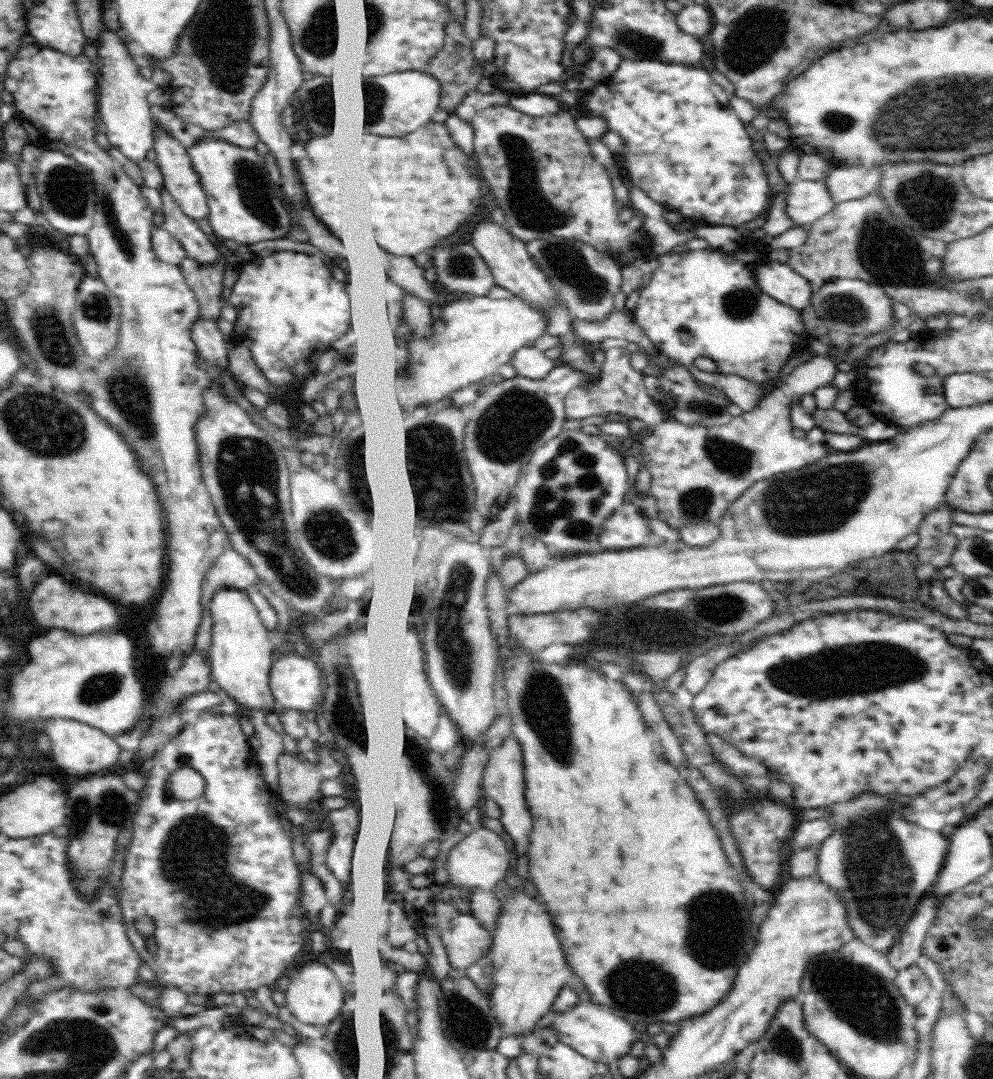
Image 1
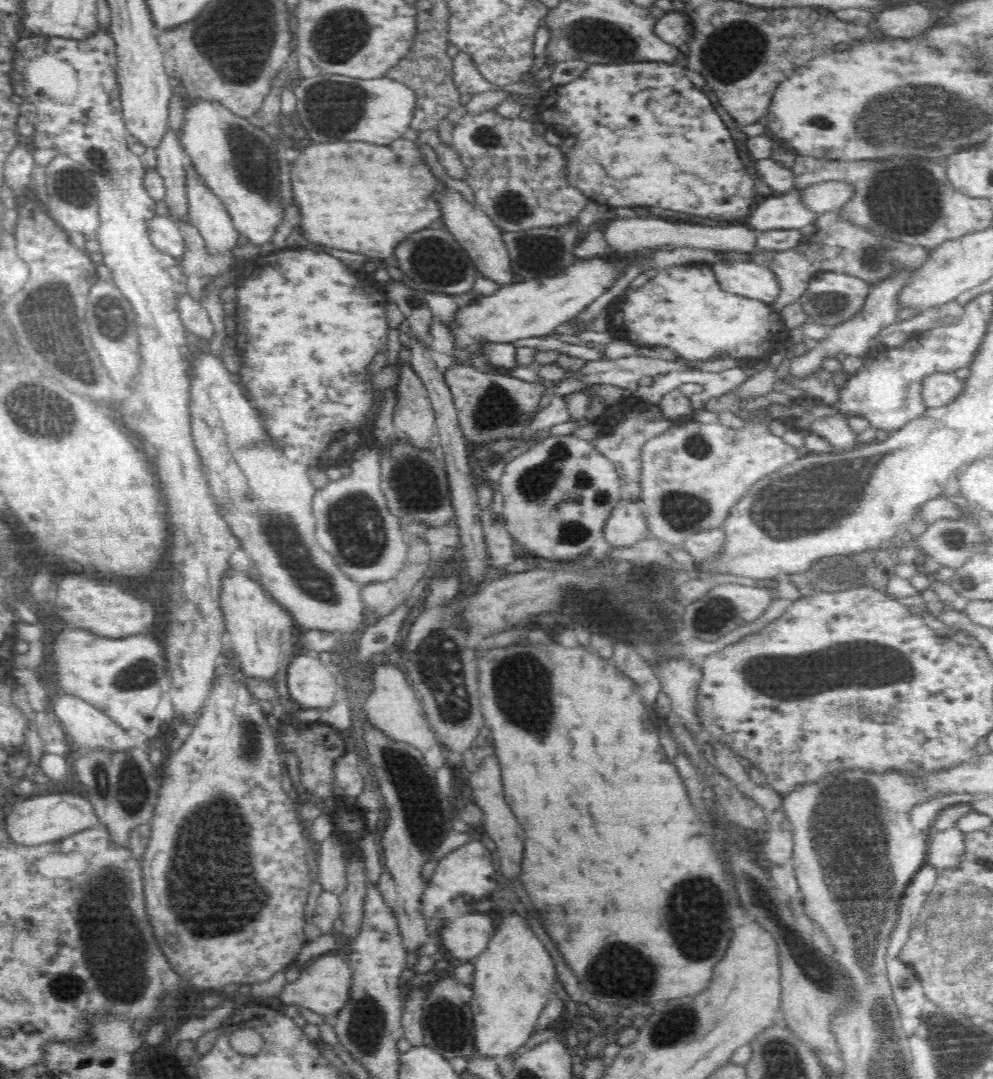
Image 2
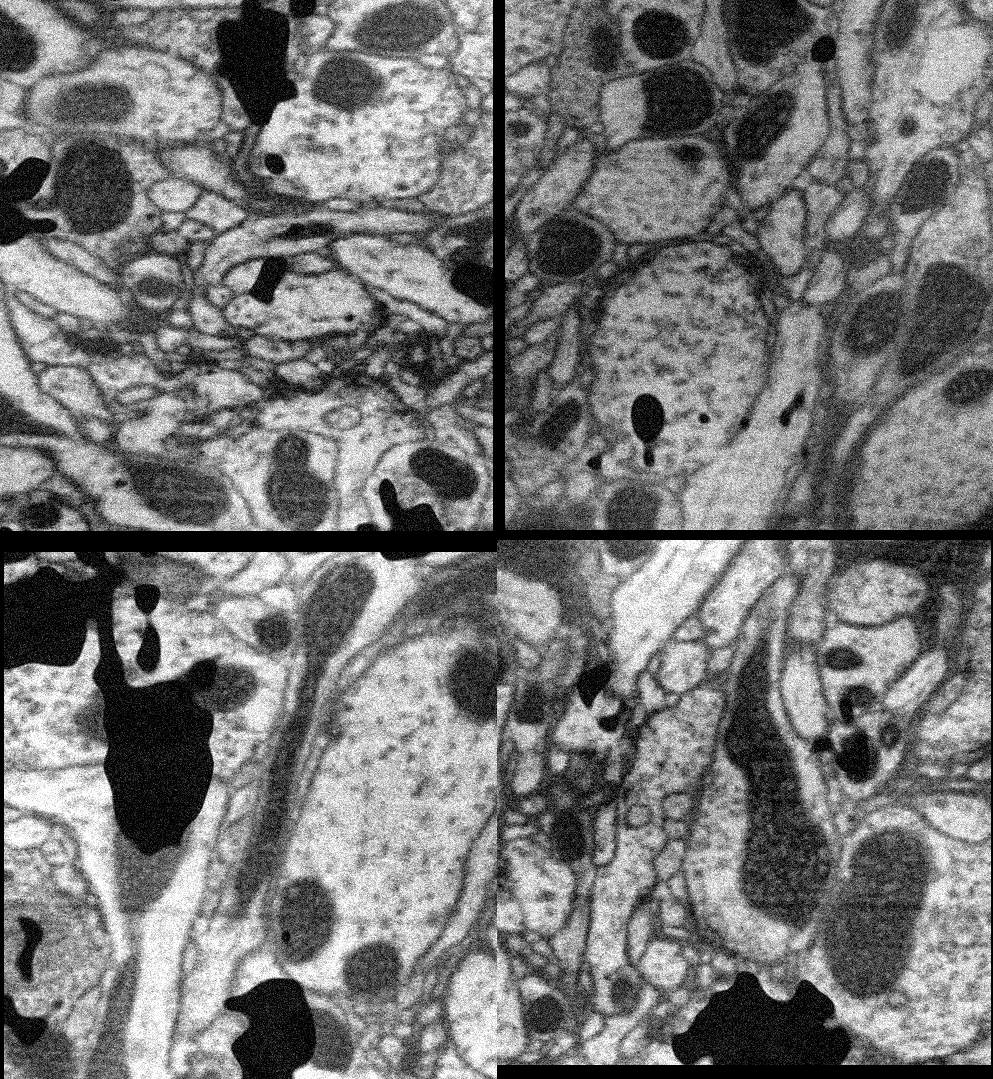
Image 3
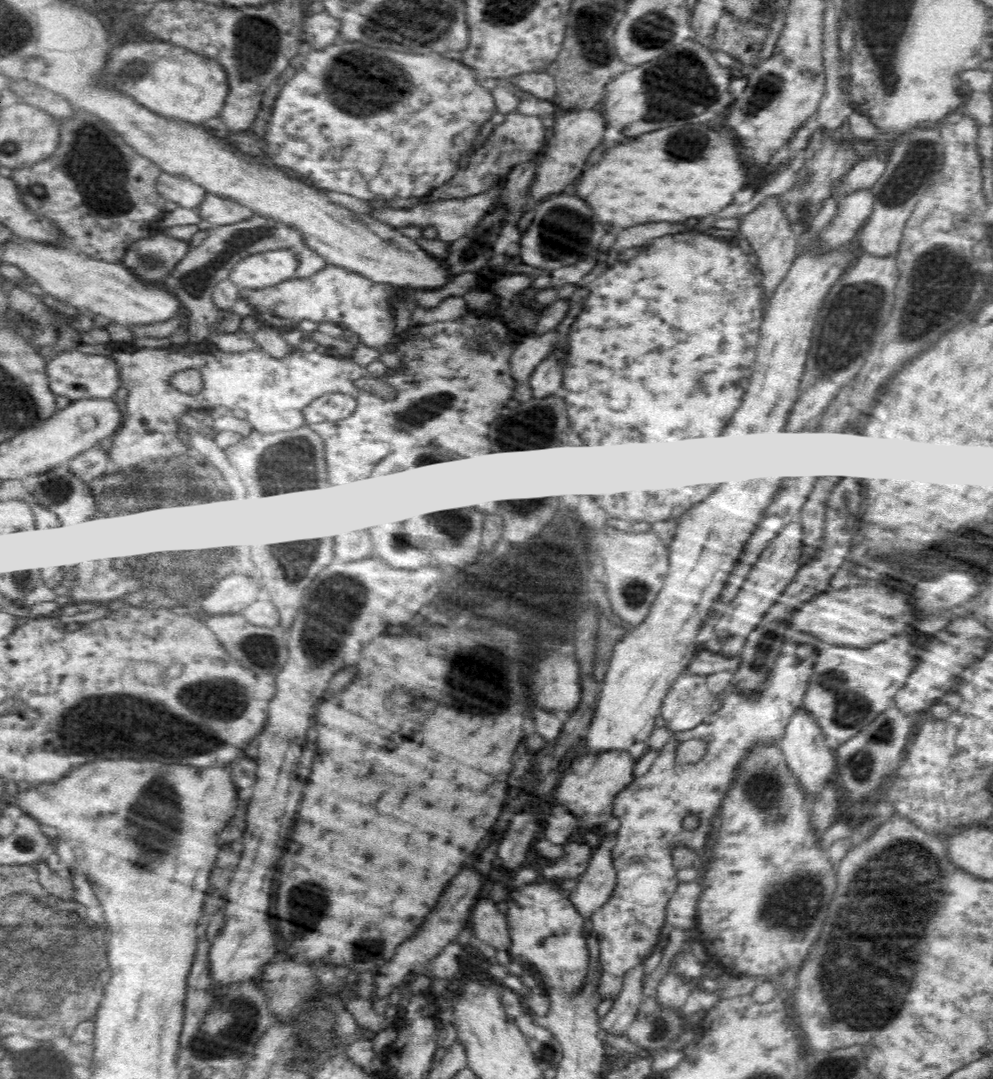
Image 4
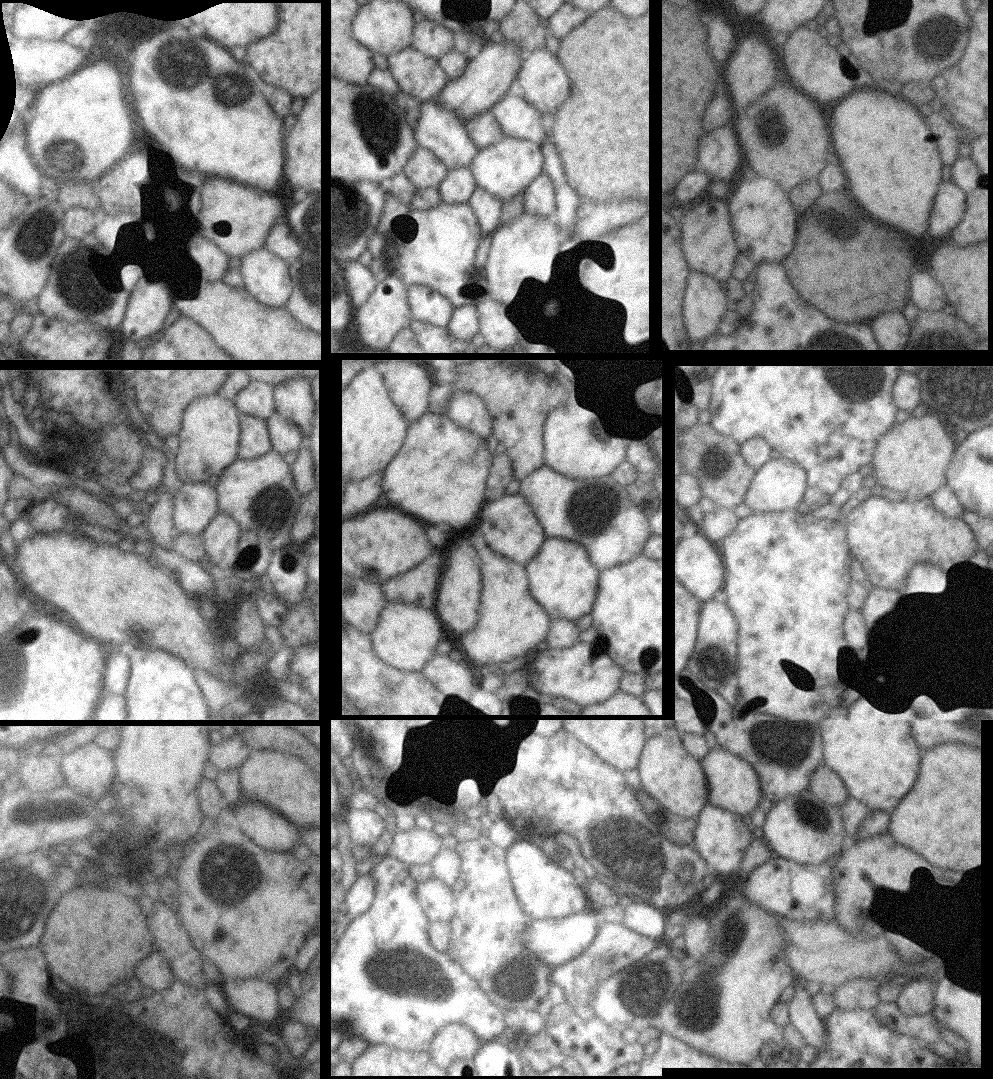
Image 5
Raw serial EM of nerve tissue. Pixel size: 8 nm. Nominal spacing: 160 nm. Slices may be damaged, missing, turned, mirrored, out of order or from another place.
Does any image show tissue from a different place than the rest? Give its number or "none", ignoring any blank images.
5

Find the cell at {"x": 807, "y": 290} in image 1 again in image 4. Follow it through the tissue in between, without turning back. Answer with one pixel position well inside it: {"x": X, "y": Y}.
{"x": 262, "y": 271}

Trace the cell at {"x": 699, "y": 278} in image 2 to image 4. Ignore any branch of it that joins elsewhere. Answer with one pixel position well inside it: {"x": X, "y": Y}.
{"x": 352, "y": 302}

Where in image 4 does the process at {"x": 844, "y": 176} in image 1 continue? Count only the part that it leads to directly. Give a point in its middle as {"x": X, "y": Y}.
{"x": 188, "y": 195}

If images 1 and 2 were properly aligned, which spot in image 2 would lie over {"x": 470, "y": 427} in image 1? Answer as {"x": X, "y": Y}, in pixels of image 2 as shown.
{"x": 451, "y": 427}

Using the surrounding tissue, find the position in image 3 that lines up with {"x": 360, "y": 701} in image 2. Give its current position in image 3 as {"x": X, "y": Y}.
{"x": 630, "y": 687}

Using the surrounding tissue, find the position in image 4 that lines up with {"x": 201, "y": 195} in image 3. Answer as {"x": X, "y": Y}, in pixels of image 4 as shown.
{"x": 204, "y": 181}

